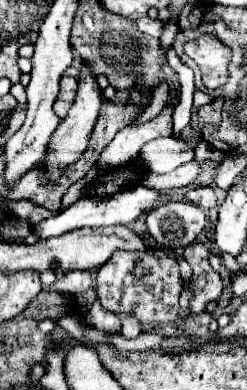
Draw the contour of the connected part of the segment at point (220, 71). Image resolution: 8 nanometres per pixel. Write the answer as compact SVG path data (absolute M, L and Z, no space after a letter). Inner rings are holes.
M201 33L197 39L187 41L183 49L185 55L189 55L201 67L202 82L207 89L217 89L228 81L231 49L221 43L213 33Z

